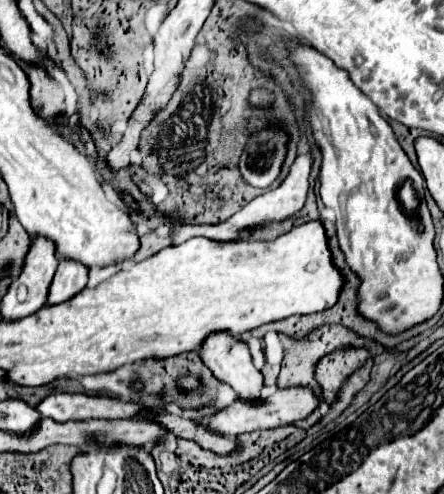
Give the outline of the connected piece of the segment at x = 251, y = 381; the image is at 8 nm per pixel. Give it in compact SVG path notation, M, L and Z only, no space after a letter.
M217 332L217 334L211 334L201 350L199 350L203 362L207 364L207 368L213 372L213 376L217 380L223 380L225 384L229 384L237 398L243 400L243 402L259 402L263 396L261 396L261 390L263 390L263 374L253 366L253 360L251 360L251 354L249 354L249 348L235 340L233 336L229 336L227 332Z

